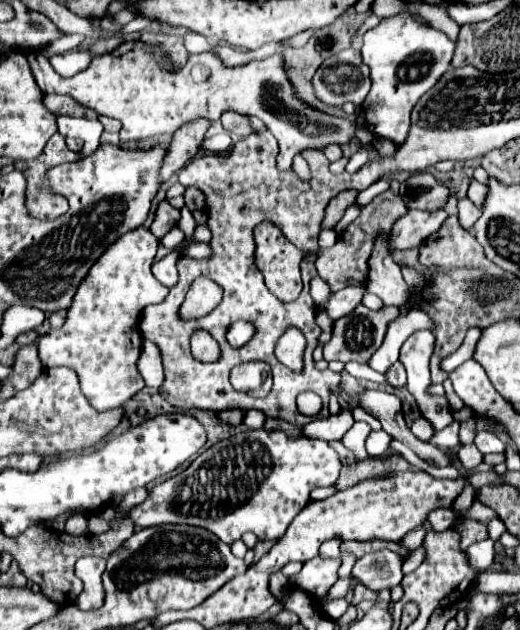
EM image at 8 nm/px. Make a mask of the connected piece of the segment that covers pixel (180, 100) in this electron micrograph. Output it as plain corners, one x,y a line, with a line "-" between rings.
126,41
112,53
92,59
84,71
70,79
60,77
44,55
32,53
28,55
28,61
42,93
70,95
100,115
120,119
120,139
172,135
190,119
208,117
218,121
224,111
234,109
242,115
258,117
270,129
282,151
282,155
278,155
278,169
292,171
292,159
302,149
348,143
356,129
344,117
318,113
298,101
286,77
280,55
272,55
262,61
248,61
238,67
224,67
214,51
204,51
198,55
188,55
188,61
174,69
172,57
164,47
150,47
142,41

